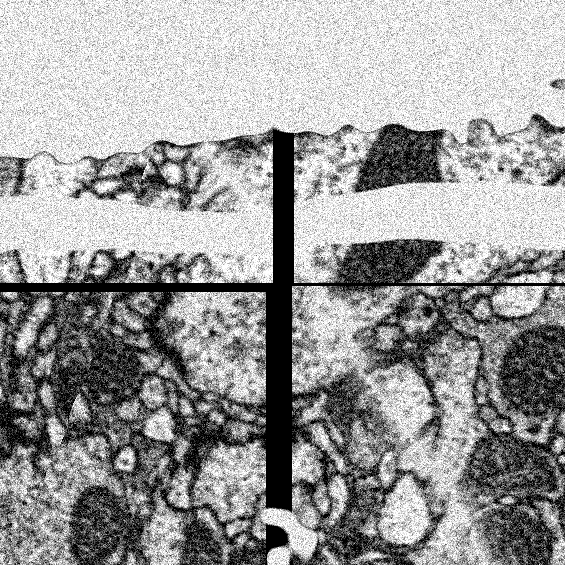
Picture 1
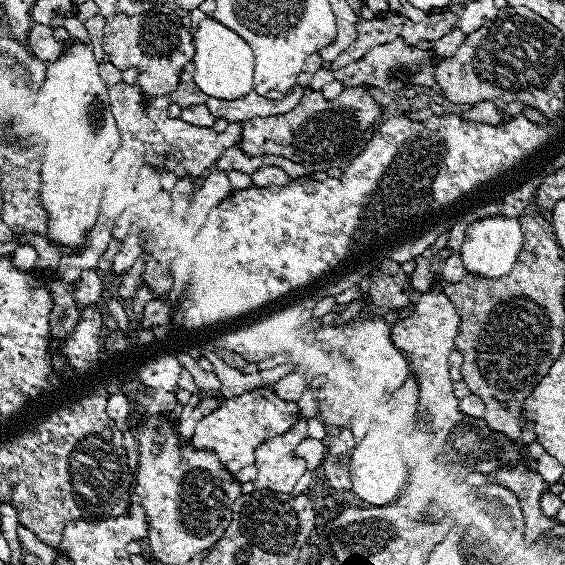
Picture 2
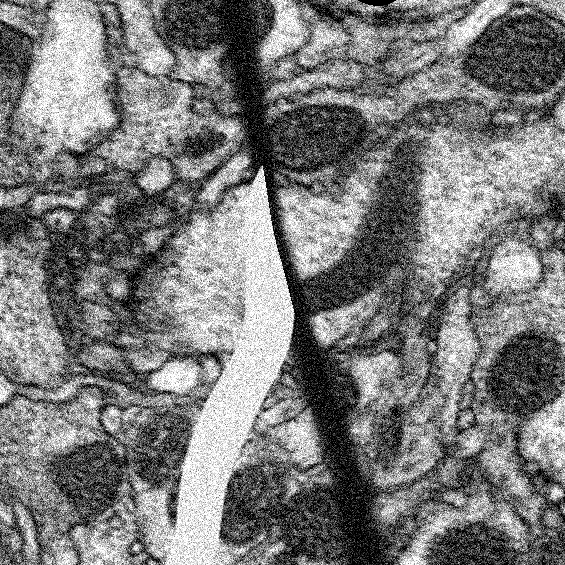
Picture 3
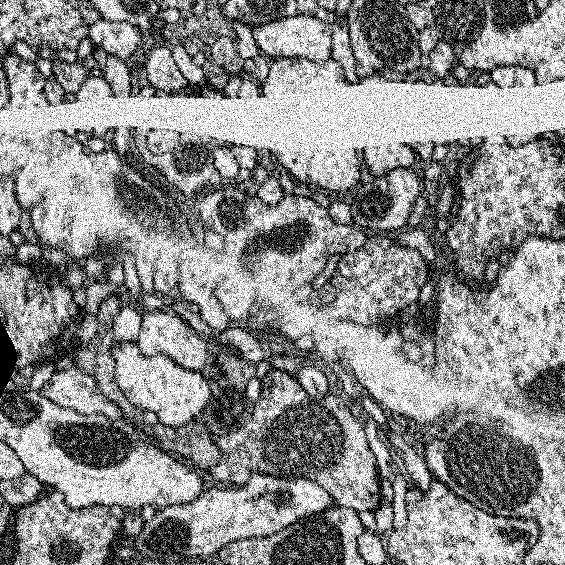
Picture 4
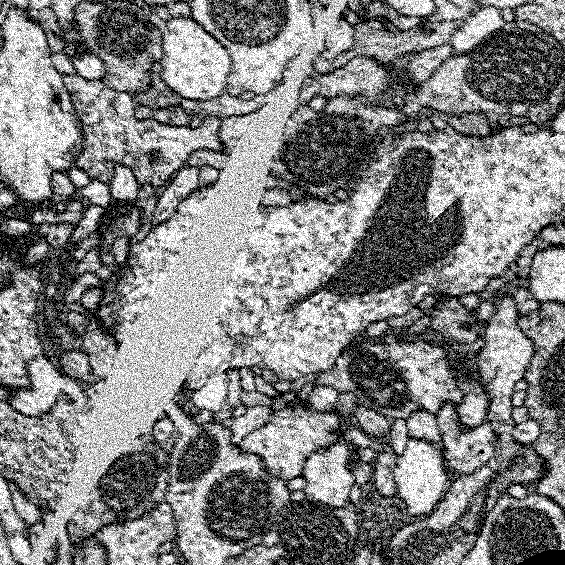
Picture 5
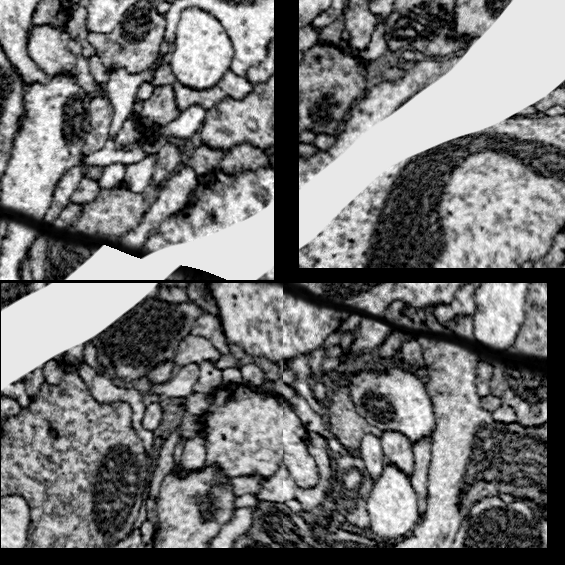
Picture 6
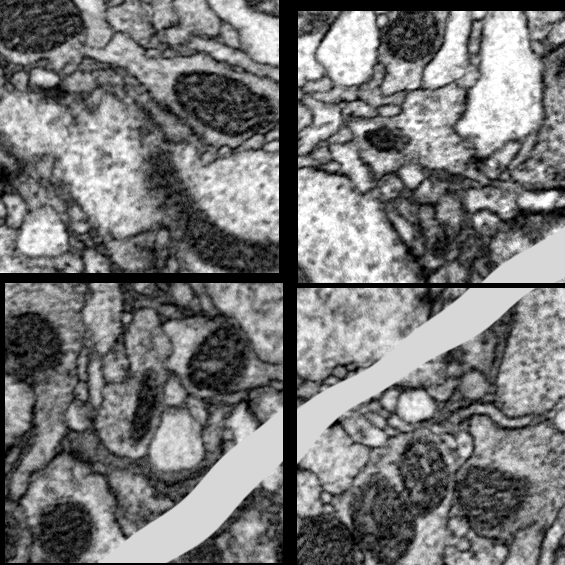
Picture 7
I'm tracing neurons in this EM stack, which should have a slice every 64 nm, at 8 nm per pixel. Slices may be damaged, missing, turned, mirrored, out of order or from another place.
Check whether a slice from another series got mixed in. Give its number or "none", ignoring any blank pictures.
4

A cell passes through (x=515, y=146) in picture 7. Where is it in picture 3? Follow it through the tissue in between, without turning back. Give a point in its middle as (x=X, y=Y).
(x=67, y=164)

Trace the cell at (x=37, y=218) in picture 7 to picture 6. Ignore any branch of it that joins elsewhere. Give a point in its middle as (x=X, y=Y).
(x=499, y=311)

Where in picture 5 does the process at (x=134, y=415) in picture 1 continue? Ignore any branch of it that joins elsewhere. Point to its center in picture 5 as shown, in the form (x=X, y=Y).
(x=77, y=364)

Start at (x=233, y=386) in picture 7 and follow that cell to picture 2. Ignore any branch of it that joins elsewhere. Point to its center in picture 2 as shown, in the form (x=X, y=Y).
(x=354, y=362)

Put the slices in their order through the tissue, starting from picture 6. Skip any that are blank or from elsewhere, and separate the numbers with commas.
6, 1, 2, 5, 3, 7

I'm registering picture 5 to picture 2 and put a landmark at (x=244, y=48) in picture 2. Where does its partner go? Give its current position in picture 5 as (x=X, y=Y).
(x=222, y=54)

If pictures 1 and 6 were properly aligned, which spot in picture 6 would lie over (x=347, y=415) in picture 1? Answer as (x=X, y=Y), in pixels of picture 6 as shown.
(x=325, y=390)

